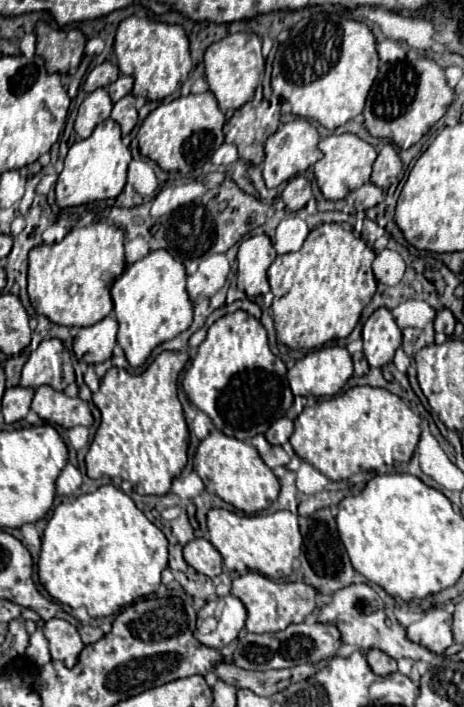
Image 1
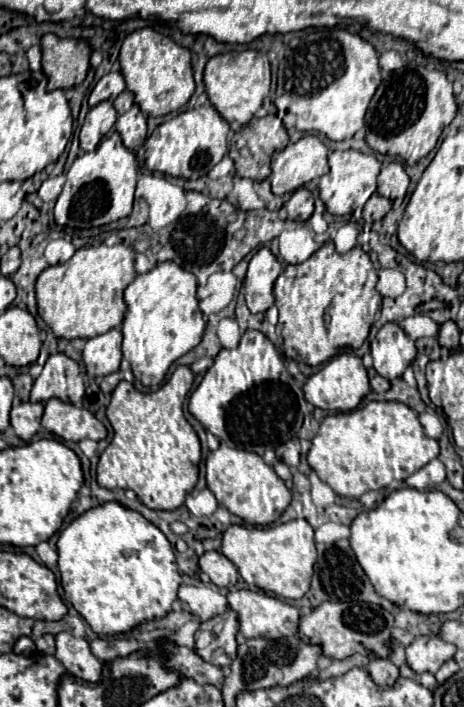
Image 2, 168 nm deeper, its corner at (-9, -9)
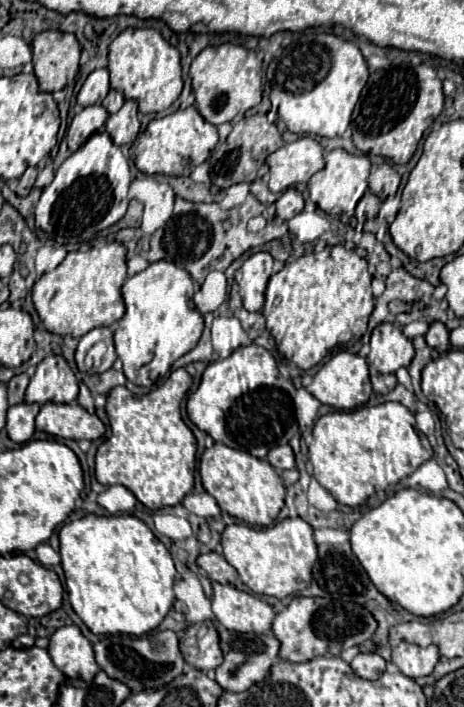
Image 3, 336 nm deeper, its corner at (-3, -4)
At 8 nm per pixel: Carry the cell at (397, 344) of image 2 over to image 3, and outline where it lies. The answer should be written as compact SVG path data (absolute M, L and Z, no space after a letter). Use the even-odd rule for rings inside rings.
M380 323L372 331L368 365L380 373L396 373L400 367L408 367L414 357L412 341L402 335L402 329L394 323Z

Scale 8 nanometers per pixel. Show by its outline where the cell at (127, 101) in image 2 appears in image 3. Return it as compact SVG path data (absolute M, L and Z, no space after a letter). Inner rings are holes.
M112 89L112 91L108 93L108 97L102 101L102 105L108 109L108 113L116 113L116 111L124 105L124 101L126 101L124 95L122 95L120 91L114 91L114 89Z

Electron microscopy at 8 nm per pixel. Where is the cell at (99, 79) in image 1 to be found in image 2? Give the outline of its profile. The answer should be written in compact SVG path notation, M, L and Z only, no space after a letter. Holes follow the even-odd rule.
M110 72L110 74L106 74L106 76L102 76L98 80L98 84L94 86L94 90L92 90L90 98L88 98L88 104L96 106L96 104L100 104L104 100L112 102L120 92L124 92L124 88L126 88L126 84L124 84L122 74L120 72Z

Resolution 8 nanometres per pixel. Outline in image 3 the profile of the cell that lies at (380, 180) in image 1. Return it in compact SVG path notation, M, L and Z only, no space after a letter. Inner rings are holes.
M388 163L374 165L368 179L368 189L374 195L378 195L384 201L388 195L394 195L398 191L398 185L400 185L400 175L394 171L392 165Z

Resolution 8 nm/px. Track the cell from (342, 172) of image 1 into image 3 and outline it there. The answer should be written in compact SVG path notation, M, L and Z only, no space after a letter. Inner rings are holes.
M334 149L324 155L326 167L312 175L308 181L310 199L328 215L352 213L360 201L360 197L368 189L368 175L370 175L370 159L366 155L352 155L344 149Z

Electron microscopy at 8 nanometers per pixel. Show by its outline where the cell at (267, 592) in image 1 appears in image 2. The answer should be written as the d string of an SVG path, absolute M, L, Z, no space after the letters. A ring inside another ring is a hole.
M232 590L228 592L228 606L238 614L238 632L244 638L284 638L296 634L298 608L260 590Z

